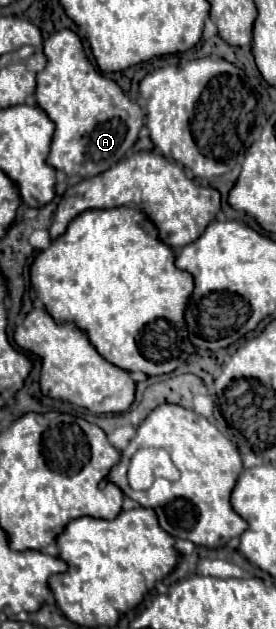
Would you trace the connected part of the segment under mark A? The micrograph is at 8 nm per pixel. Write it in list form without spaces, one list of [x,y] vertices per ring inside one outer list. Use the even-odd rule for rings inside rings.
[[[61,30],[43,44],[47,66],[37,74],[37,106],[53,120],[55,134],[47,162],[65,172],[87,180],[117,164],[135,144],[143,126],[143,112],[109,78],[101,76],[87,60],[79,36]]]

